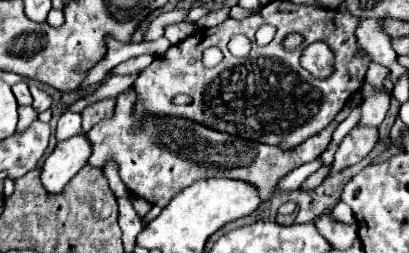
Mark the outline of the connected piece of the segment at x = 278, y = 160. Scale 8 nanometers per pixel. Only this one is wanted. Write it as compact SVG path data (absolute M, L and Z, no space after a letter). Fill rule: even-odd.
M129 88L117 96L117 106L113 116L101 120L87 132L93 144L93 154L89 158L89 164L97 168L105 166L107 162L115 162L119 168L119 178L129 188L131 196L143 198L149 204L157 204L161 208L167 206L177 192L203 178L233 178L233 180L241 178L245 182L255 184L259 188L263 202L267 202L275 194L277 184L285 174L289 174L301 164L313 162L329 146L333 130L351 114L355 106L361 104L361 100L363 94L355 92L347 100L345 108L335 116L335 120L327 128L323 128L317 136L311 136L297 148L281 150L279 146L243 140L239 136L207 128L189 118L177 118L177 116L137 118L135 116L137 92Z

